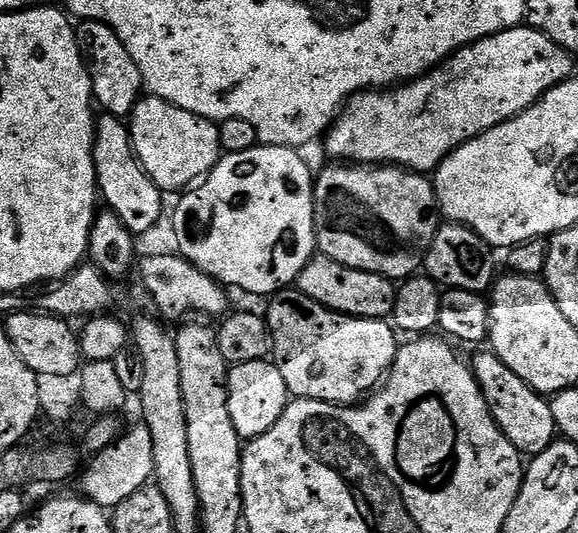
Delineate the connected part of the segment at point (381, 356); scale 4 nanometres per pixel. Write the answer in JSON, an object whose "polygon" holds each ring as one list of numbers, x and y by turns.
{"polygon":[[284,289,270,296,268,303,265,318,271,333,270,350,276,369,285,377,288,396,354,405,387,378,397,350,397,331,390,322,338,315,298,289]]}

